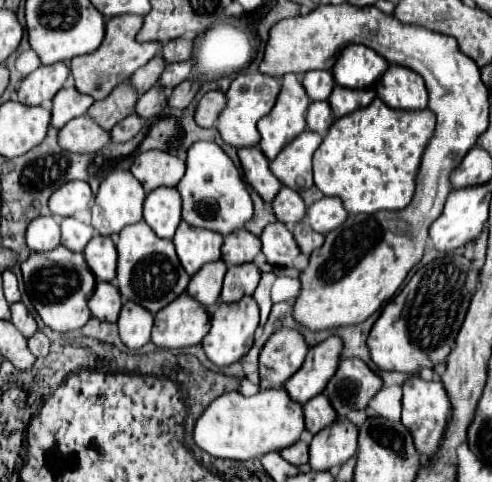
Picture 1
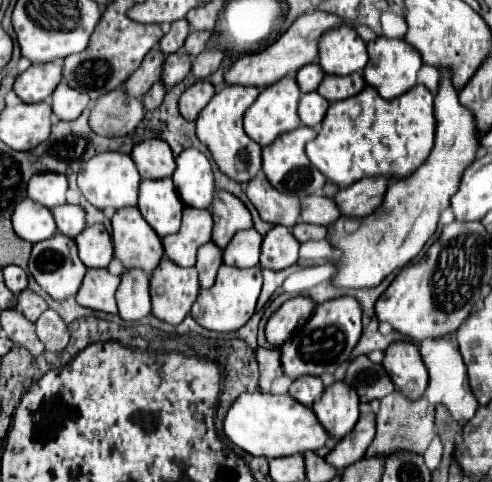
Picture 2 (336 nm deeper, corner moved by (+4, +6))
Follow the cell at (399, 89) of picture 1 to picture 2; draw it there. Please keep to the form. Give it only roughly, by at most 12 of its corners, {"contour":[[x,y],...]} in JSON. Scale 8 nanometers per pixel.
{"contour":[[405,40],[367,42],[365,82],[383,98],[417,84],[421,54]]}

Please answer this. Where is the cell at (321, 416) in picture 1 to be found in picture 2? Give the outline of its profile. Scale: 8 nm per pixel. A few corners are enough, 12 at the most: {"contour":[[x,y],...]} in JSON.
{"contour":[[299,376],[289,394],[305,406],[323,394],[321,378]]}

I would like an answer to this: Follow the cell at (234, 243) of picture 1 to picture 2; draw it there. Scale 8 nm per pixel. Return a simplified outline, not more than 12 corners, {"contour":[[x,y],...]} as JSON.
{"contour":[[225,190],[213,196],[211,234],[225,248],[237,230],[253,226],[251,212]]}

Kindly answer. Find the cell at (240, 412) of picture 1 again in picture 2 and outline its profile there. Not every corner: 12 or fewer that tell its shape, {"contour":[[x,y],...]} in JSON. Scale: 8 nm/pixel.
{"contour":[[241,394],[223,426],[269,460],[331,438],[289,394]]}

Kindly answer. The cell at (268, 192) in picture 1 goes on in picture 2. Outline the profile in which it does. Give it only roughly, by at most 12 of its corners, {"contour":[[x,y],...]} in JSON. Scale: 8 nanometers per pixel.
{"contour":[[263,176],[247,184],[261,220],[293,228],[299,198],[281,194]]}

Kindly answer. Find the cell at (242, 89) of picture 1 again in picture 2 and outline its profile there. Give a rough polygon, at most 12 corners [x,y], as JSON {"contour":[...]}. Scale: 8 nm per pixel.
{"contour":[[225,86],[203,108],[197,138],[219,170],[247,184],[261,146],[243,130],[259,96]]}

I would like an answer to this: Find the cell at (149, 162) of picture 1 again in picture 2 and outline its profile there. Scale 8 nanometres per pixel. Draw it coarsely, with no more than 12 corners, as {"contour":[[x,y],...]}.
{"contour":[[165,140],[133,146],[141,178],[167,178],[175,158]]}

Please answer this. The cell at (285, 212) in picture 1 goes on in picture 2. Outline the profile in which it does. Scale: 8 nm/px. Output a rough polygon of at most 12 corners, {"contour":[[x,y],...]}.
{"contour":[[305,196],[301,222],[329,226],[341,212],[333,198]]}

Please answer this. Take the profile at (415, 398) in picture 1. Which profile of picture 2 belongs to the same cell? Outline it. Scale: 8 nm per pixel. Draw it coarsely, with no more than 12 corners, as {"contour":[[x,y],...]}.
{"contour":[[395,340],[383,366],[411,400],[429,376],[417,344]]}

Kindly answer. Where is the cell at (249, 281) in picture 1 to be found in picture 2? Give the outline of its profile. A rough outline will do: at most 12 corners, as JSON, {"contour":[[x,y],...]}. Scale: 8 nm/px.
{"contour":[[255,228],[235,232],[223,262],[257,266],[263,236]]}

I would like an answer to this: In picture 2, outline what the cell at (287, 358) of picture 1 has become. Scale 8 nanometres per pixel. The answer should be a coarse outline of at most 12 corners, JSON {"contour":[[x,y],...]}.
{"contour":[[309,296],[287,300],[267,322],[269,344],[281,346],[309,320]]}

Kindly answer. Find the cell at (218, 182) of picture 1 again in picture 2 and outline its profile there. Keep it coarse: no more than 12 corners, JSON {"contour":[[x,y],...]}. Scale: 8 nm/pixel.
{"contour":[[197,148],[177,156],[171,178],[181,200],[211,206],[211,162]]}

